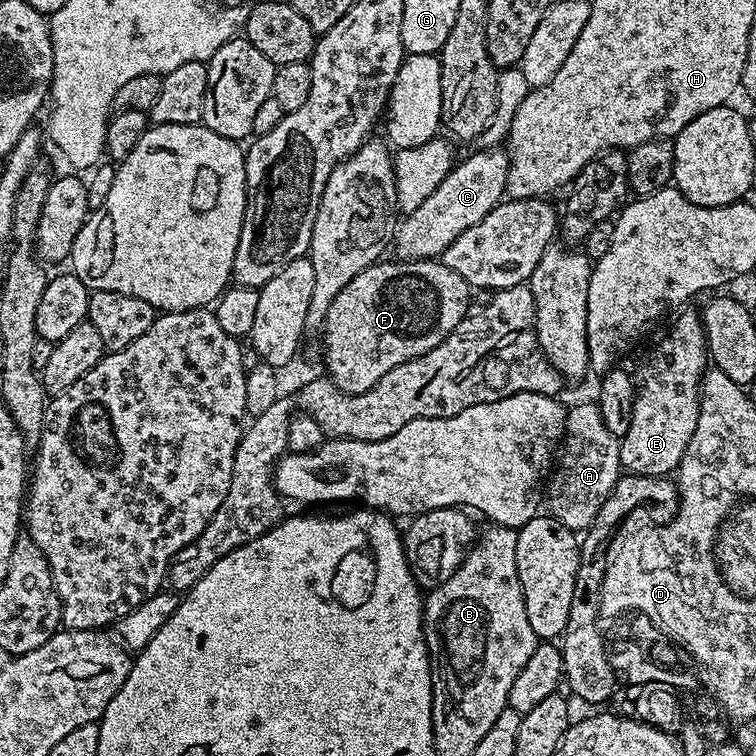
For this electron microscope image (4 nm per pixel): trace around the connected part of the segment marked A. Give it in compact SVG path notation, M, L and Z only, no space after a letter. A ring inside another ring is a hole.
M599 403L576 404L567 409L567 414L562 447L546 484L546 508L548 504L547 511L562 522L562 526L586 530L622 475L620 442L618 437L610 434L610 430L606 430Z

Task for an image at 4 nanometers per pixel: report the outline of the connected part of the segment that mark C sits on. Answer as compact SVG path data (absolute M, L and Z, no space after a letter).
M488 146L457 163L451 174L422 202L399 221L394 237L395 255L402 260L430 260L443 257L444 251L470 226L482 222L490 210L505 199L508 186L508 154L503 147Z

